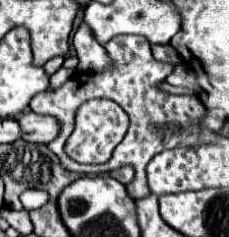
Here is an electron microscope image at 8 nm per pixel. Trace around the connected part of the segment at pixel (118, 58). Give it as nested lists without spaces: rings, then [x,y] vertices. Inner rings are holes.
[[[117,35],[113,37],[105,49],[109,51],[115,69],[111,71],[103,71],[103,73],[79,73],[75,71],[73,77],[69,81],[65,81],[59,89],[47,89],[43,93],[37,93],[29,107],[35,113],[41,115],[53,115],[61,121],[63,129],[61,135],[49,143],[49,149],[61,159],[61,165],[69,171],[79,171],[79,173],[97,173],[97,171],[113,171],[117,167],[123,165],[131,165],[135,169],[135,179],[131,181],[131,185],[127,185],[129,195],[133,195],[133,199],[141,199],[145,195],[149,195],[149,185],[147,185],[147,177],[145,177],[145,167],[147,163],[161,151],[165,149],[173,149],[173,147],[189,147],[193,145],[193,135],[197,135],[197,131],[165,131],[165,135],[157,135],[157,131],[153,131],[153,127],[159,127],[163,123],[167,123],[169,127],[179,127],[179,121],[187,123],[197,119],[197,115],[201,115],[201,111],[205,111],[203,103],[199,101],[199,97],[193,95],[167,95],[157,91],[157,83],[165,81],[165,77],[173,71],[173,65],[169,63],[159,63],[153,59],[151,55],[151,45],[147,39],[143,39],[141,35]],[[95,97],[107,97],[111,101],[115,101],[117,105],[121,105],[121,109],[129,115],[129,131],[123,137],[121,145],[115,147],[113,157],[103,163],[103,165],[83,165],[73,161],[67,153],[65,153],[65,141],[69,139],[73,127],[75,127],[75,107],[81,105],[81,101],[89,101]]]

